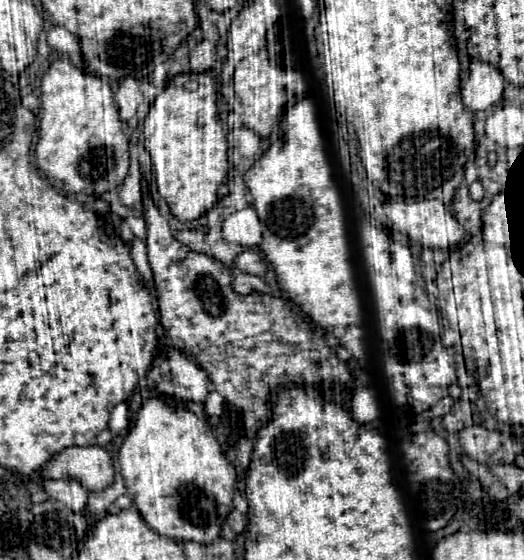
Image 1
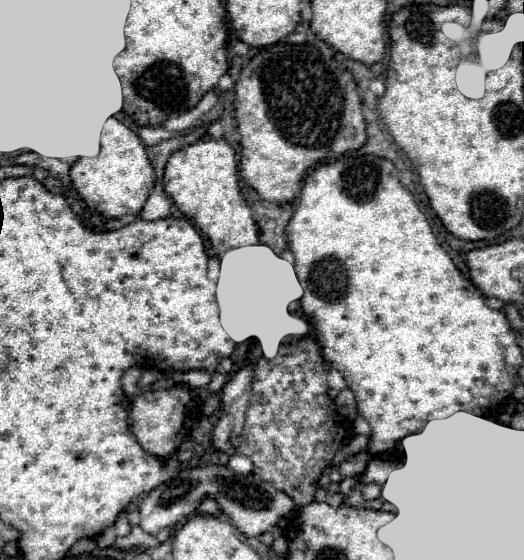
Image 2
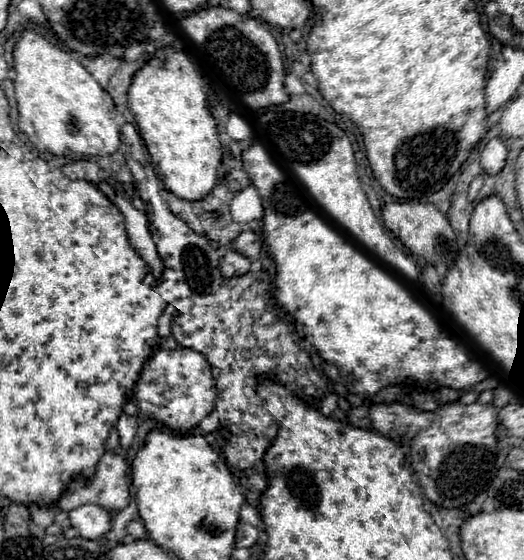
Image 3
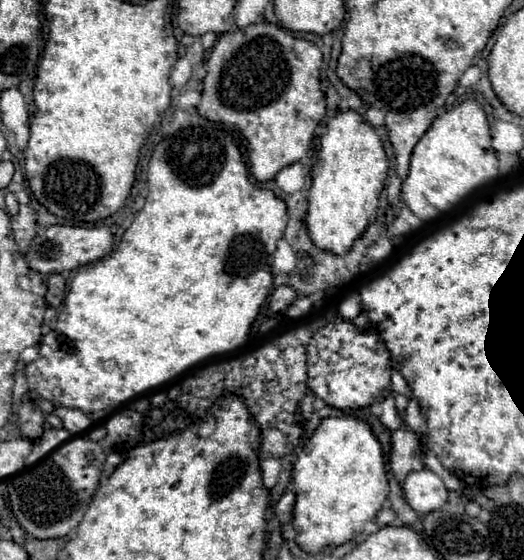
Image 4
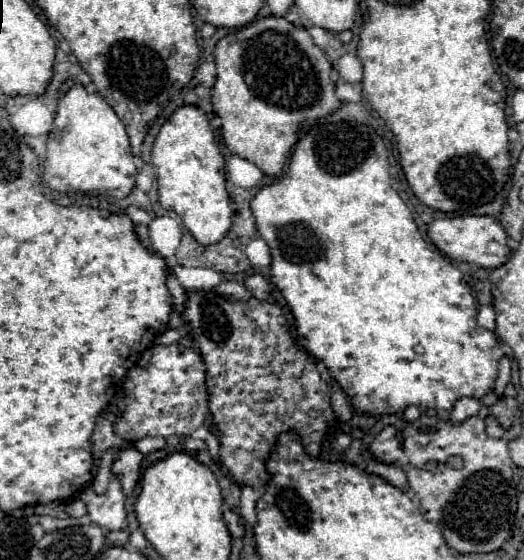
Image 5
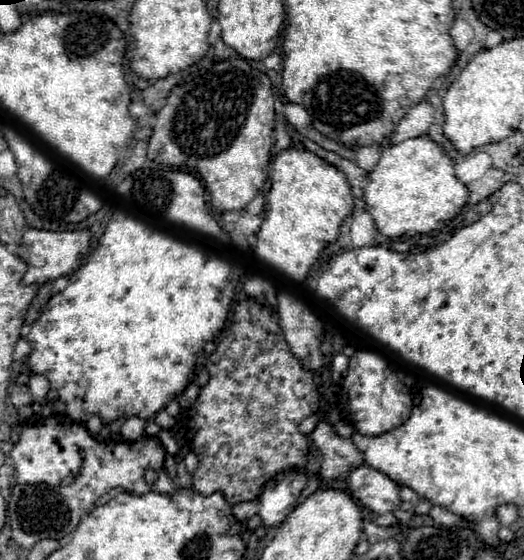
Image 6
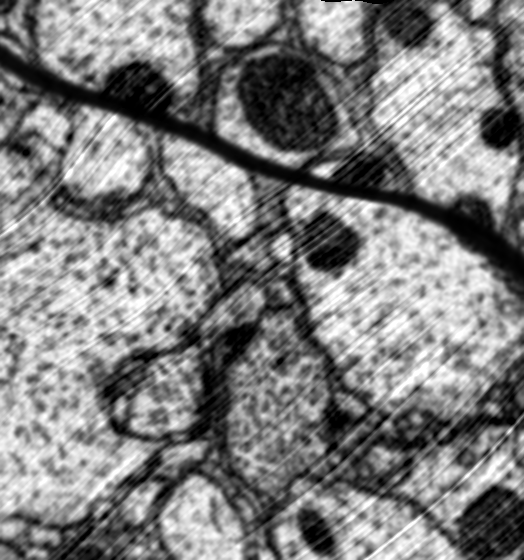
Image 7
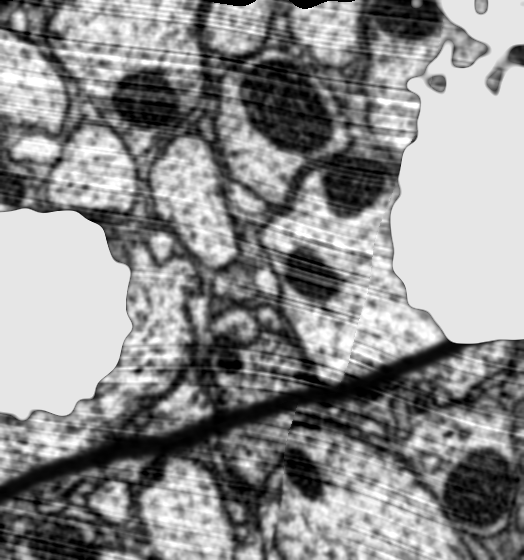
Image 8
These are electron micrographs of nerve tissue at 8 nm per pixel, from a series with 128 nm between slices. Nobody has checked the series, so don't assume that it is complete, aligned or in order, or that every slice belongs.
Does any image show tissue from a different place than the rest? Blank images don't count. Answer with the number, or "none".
none

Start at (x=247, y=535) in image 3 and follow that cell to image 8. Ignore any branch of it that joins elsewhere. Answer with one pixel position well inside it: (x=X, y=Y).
(x=237, y=514)

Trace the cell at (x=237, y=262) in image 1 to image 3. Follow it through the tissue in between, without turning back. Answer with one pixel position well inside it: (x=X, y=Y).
(x=245, y=241)

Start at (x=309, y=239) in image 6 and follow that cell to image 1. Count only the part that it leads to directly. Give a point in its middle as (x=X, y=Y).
(x=181, y=126)

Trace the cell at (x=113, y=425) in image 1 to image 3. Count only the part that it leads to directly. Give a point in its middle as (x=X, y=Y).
(x=127, y=427)

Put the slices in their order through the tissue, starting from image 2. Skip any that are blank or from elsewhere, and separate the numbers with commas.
2, 6, 7, 8, 5, 4, 3, 1

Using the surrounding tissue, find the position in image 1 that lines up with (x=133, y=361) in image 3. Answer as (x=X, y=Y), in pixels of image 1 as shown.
(x=133, y=358)

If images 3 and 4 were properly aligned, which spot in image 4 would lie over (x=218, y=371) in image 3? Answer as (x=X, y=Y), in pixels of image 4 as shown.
(x=309, y=344)

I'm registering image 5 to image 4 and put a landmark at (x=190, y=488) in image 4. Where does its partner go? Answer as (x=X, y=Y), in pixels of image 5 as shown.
(x=323, y=505)

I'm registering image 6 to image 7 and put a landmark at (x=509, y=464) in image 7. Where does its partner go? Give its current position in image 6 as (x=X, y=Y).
(x=33, y=447)

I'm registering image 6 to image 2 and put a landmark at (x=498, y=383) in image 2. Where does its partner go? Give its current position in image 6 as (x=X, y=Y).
(x=46, y=362)

